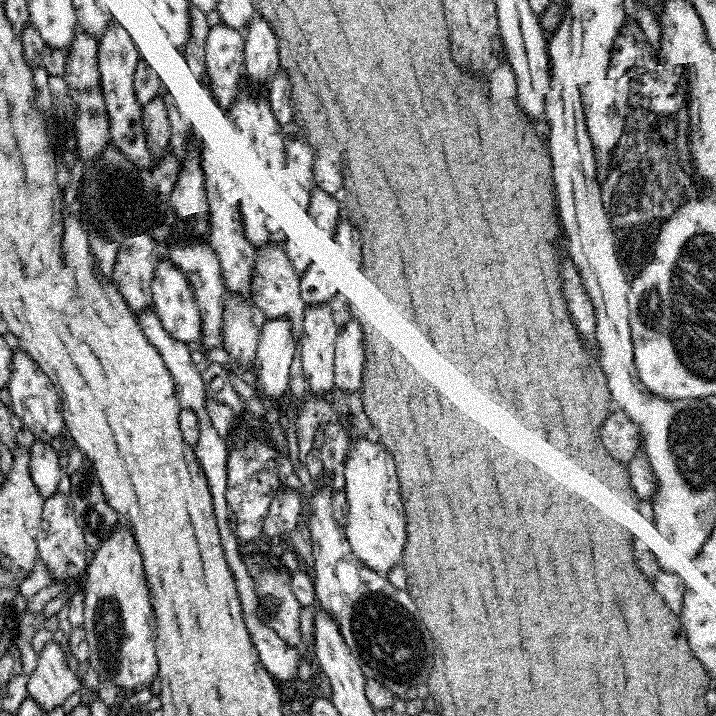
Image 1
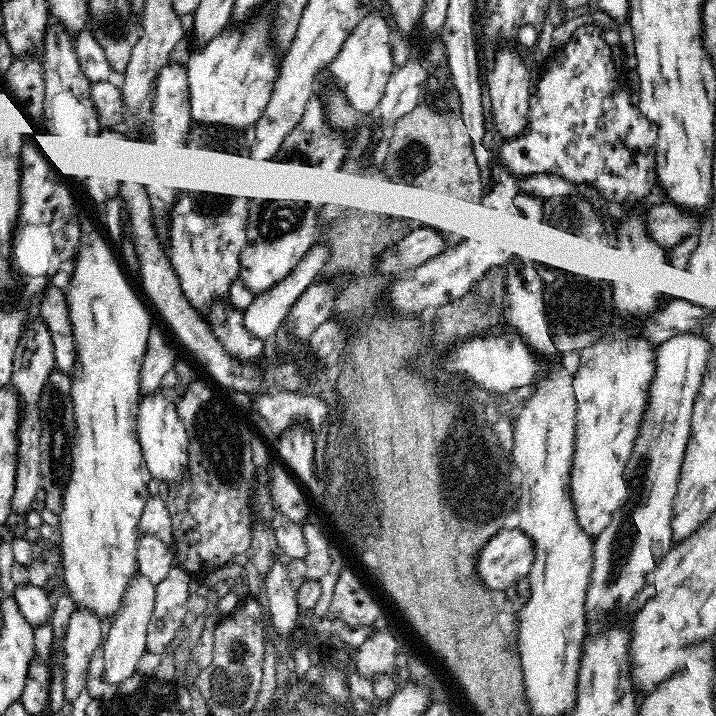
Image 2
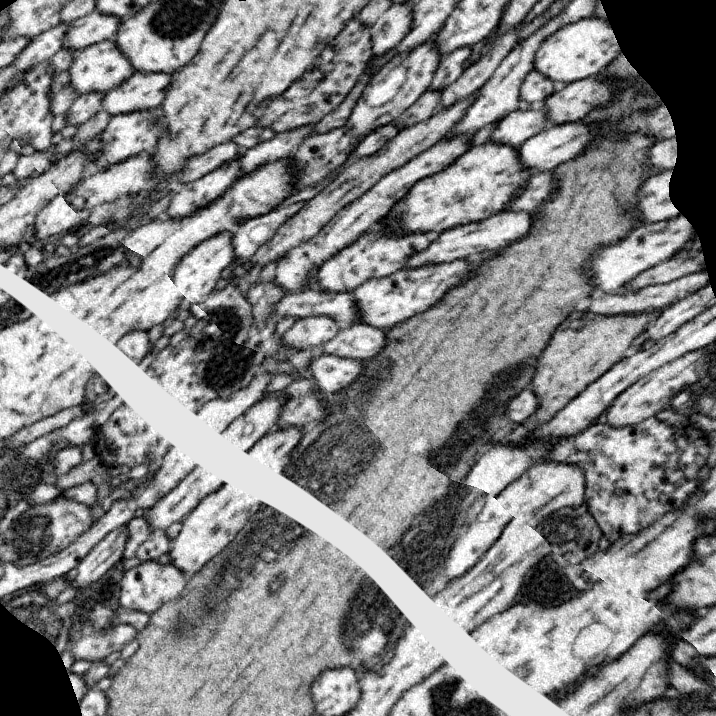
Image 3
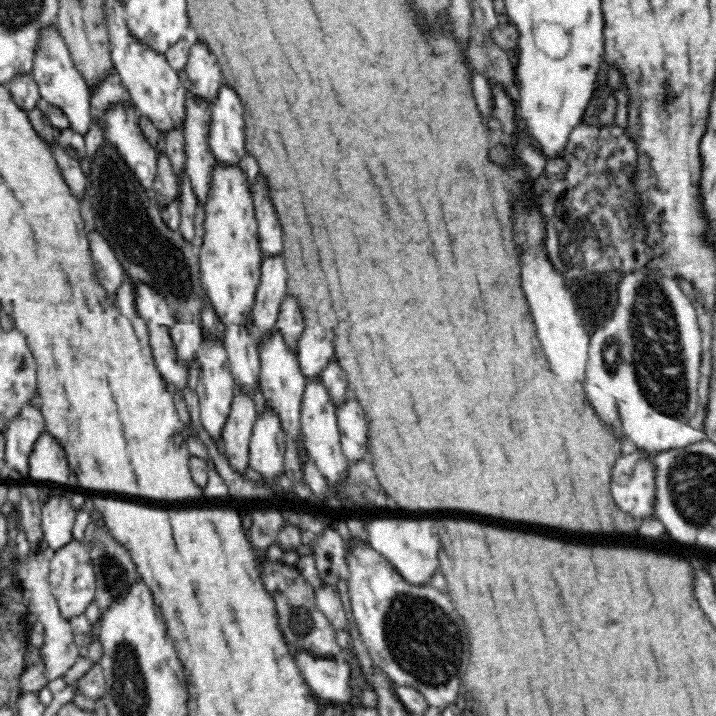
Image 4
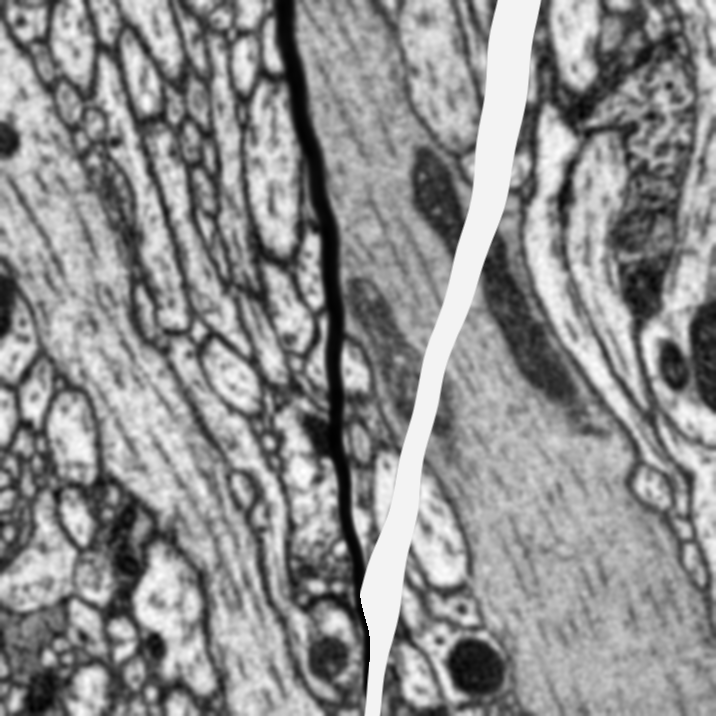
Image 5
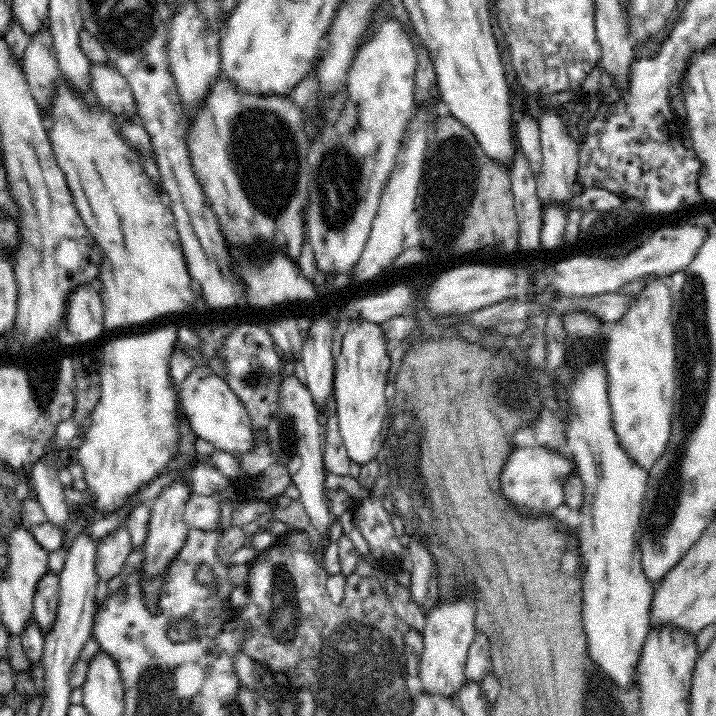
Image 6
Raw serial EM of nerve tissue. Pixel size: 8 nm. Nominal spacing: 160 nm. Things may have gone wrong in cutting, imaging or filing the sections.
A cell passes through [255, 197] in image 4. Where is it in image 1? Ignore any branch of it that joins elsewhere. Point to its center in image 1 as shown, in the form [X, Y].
[328, 180]

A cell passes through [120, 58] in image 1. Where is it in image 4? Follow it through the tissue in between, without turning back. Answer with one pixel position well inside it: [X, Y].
[123, 128]

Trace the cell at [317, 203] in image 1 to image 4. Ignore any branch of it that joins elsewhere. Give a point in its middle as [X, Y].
[273, 291]

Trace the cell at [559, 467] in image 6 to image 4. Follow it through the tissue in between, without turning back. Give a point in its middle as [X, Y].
[634, 484]

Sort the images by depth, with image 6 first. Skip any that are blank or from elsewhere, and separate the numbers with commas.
6, 2, 3, 5, 1, 4

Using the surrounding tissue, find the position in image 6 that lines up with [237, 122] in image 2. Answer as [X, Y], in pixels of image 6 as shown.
[272, 111]

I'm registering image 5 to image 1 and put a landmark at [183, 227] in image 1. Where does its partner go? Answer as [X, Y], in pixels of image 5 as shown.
[212, 281]

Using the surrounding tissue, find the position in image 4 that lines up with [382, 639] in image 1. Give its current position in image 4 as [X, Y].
[417, 634]

